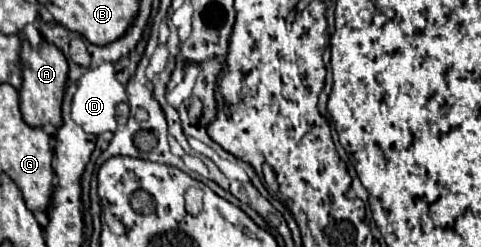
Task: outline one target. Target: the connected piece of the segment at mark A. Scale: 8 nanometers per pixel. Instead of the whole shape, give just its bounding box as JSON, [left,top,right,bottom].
[19,42,69,128]

